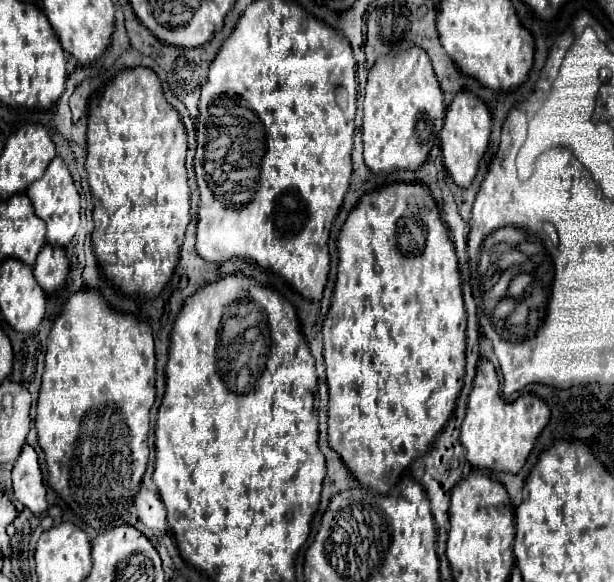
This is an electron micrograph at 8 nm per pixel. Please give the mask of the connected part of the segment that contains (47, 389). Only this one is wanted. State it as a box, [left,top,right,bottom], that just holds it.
[35,290,155,530]

